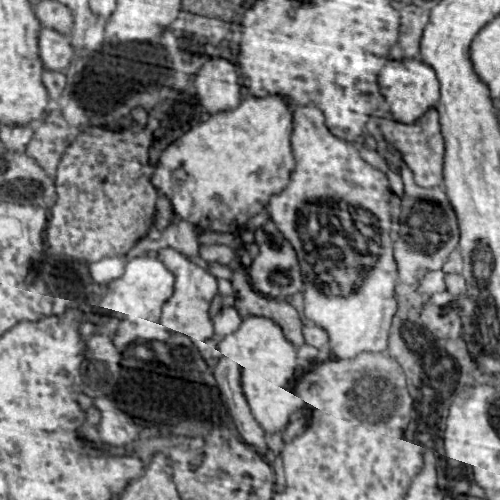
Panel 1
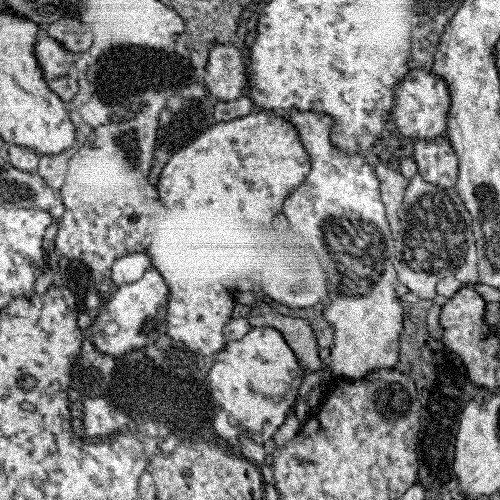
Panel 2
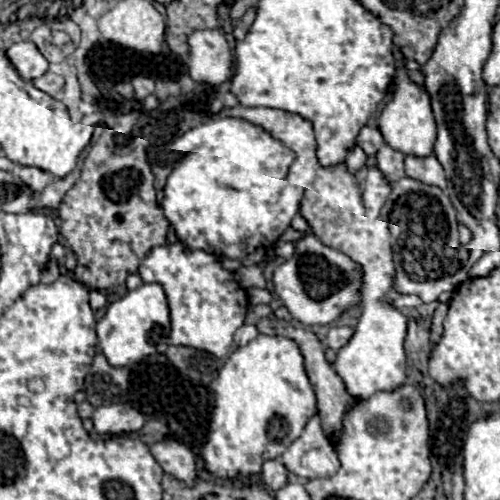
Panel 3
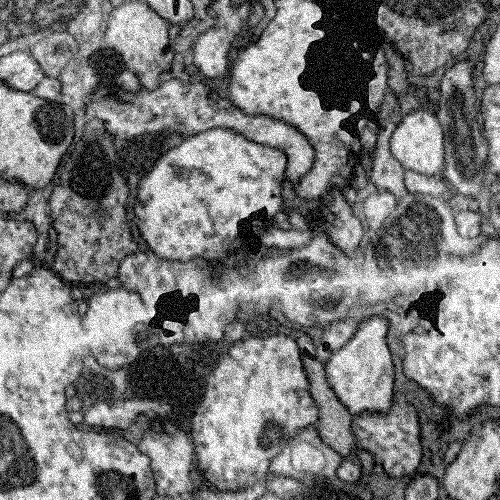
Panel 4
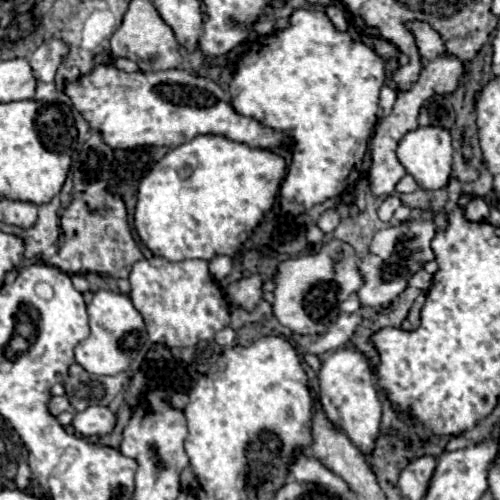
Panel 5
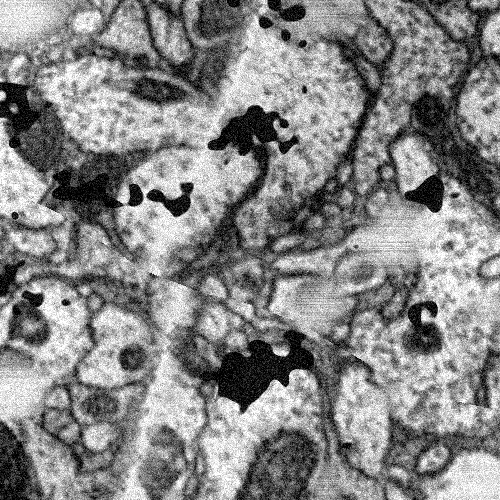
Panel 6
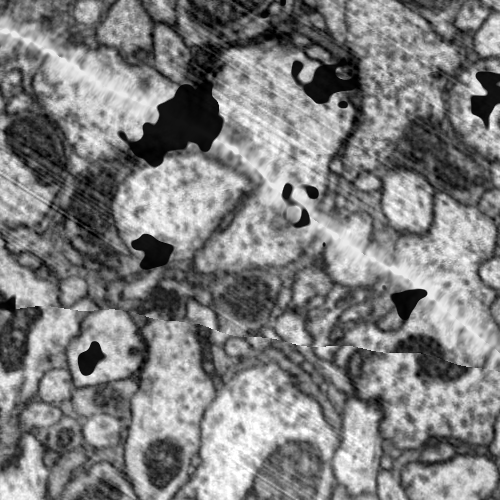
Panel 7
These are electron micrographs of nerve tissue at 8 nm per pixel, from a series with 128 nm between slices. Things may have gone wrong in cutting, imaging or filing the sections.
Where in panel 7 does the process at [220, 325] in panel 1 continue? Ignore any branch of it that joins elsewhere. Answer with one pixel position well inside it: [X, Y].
[237, 347]

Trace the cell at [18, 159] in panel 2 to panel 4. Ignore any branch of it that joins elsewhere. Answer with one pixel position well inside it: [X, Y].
[8, 197]

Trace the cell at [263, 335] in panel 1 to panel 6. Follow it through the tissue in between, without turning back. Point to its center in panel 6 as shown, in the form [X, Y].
[265, 446]

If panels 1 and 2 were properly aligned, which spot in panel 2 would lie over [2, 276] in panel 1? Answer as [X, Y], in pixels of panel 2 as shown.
[15, 280]

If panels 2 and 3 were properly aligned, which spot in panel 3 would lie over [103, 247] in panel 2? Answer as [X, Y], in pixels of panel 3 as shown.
[115, 250]

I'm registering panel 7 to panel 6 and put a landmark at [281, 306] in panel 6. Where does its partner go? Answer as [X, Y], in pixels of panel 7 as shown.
[285, 320]

